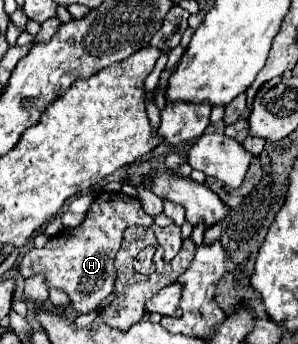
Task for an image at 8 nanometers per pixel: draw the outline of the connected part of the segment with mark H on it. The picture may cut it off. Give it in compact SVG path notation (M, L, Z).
M102 192L94 198L94 202L88 208L86 218L80 226L64 228L56 236L52 236L42 250L32 248L24 254L24 258L18 264L20 276L30 278L34 274L44 274L46 284L50 288L64 290L80 314L88 314L92 310L98 310L100 302L108 294L112 294L114 278L116 278L114 256L120 248L122 232L132 224L134 226L148 226L156 232L158 244L164 248L164 260L166 262L178 254L178 250L182 246L182 236L180 236L178 226L168 226L168 228L156 226L152 216L142 210L142 204L138 198L126 196L122 192L116 192L116 194L114 192Z

